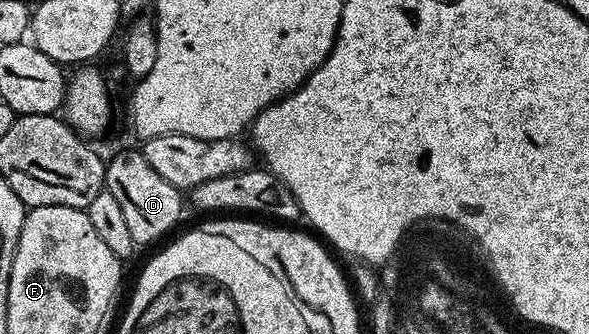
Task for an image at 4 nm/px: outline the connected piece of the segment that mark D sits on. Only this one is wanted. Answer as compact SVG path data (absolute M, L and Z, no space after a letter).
M121 150L105 164L105 189L115 196L119 209L127 219L127 228L134 243L153 242L161 238L181 218L182 191L176 190L151 164L147 164L144 153L137 150Z

